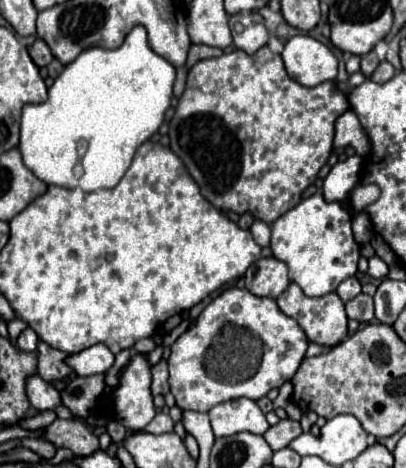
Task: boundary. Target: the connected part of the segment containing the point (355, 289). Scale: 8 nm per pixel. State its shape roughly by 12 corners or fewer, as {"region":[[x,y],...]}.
{"region":[[356,277],[338,285],[336,293],[344,303],[360,293]]}

